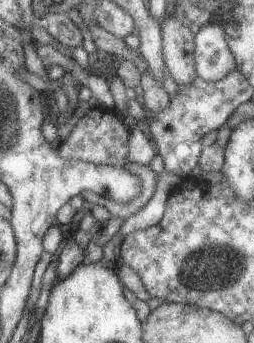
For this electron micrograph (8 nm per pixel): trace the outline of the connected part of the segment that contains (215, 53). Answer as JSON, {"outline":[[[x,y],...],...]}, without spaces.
{"outline":[[[209,22],[194,35],[196,75],[216,82],[237,70],[223,25]]]}

